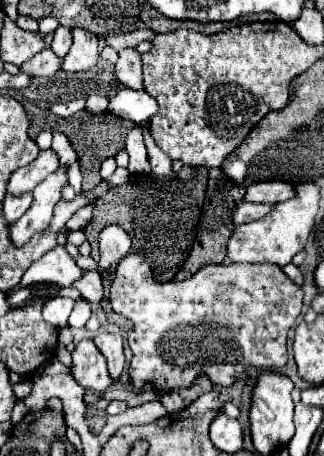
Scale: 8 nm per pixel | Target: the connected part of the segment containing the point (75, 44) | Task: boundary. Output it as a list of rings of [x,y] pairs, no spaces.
[[[72,29],[72,47],[62,61],[66,73],[86,71],[98,63],[98,37],[86,29]]]

